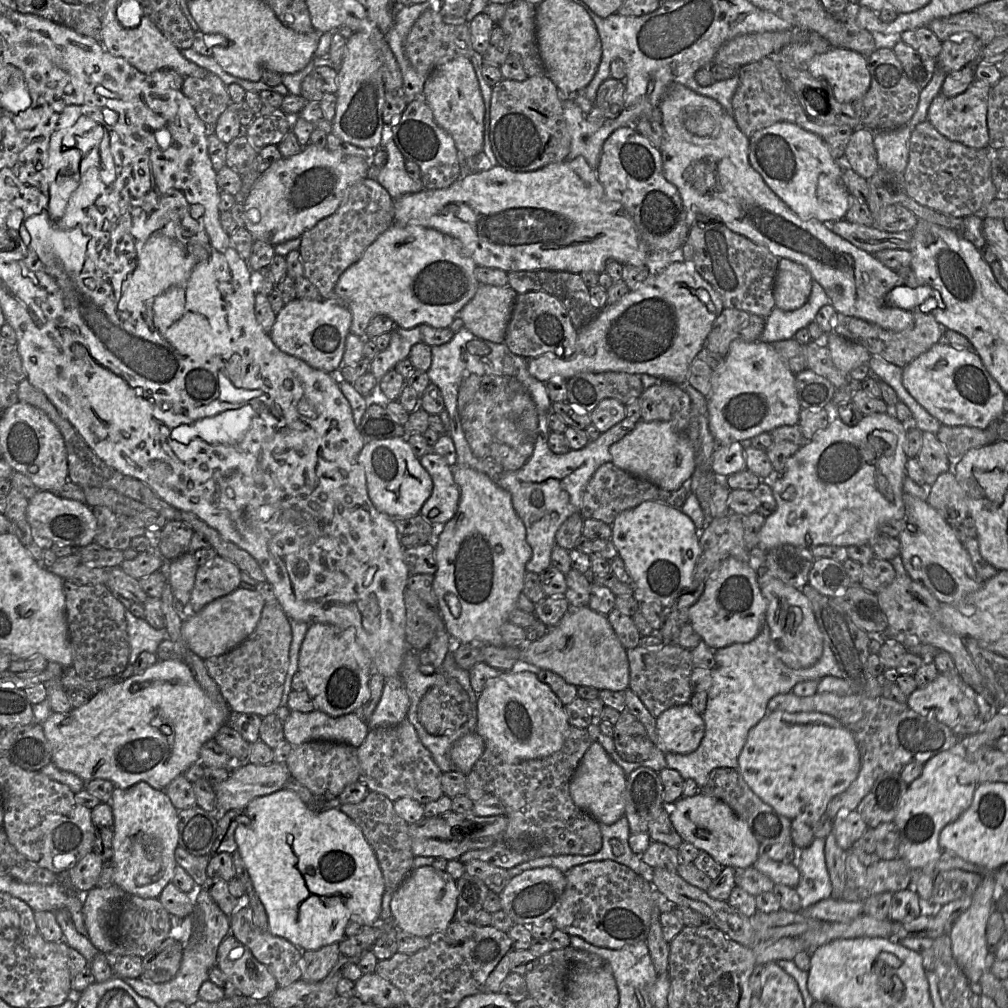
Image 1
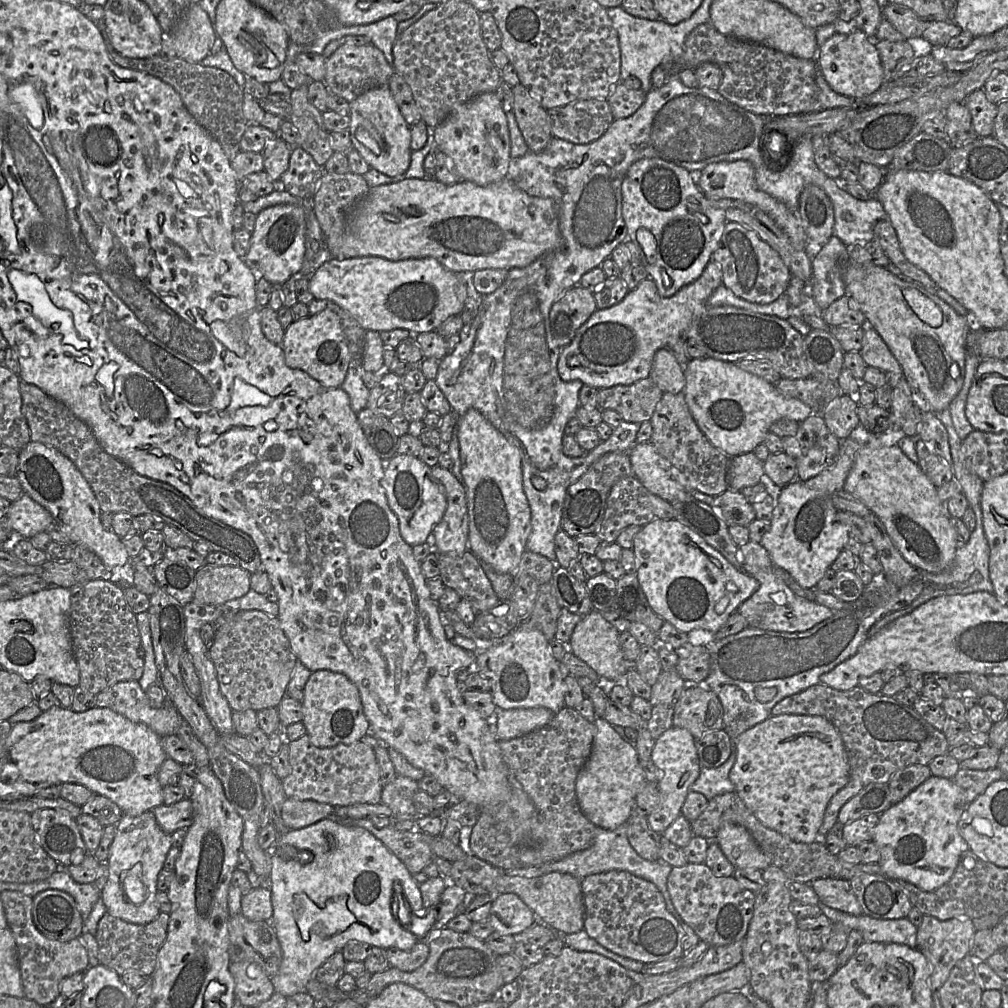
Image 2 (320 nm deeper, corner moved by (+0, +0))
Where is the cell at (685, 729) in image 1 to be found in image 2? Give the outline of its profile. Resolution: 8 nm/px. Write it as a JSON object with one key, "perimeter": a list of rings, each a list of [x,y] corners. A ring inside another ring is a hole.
{"perimeter":[[[672,726],[655,740],[651,760],[662,772],[662,778],[657,784],[660,792],[659,807],[647,817],[647,821],[653,831],[663,834],[681,814],[681,808],[691,790],[691,785],[699,777],[701,766],[696,740],[688,730]]]}

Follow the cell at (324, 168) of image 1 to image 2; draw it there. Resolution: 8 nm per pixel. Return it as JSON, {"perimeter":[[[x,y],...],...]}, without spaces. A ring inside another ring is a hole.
{"perimeter":[[[279,204],[265,208],[256,216],[250,248],[243,260],[257,277],[265,278],[272,285],[282,285],[303,266],[305,237],[306,211],[303,205]]]}

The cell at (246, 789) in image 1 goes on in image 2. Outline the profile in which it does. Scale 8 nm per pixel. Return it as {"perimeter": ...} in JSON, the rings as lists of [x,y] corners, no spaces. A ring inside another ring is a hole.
{"perimeter":[[[187,797],[172,805],[159,805],[152,811],[158,825],[170,835],[178,829],[189,828],[193,824],[193,805]]]}

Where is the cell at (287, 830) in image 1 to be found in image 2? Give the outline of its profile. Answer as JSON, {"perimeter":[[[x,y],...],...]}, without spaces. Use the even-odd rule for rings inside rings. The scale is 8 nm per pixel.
{"perimeter":[[[329,817],[324,818],[314,824],[300,829],[289,829],[284,834],[279,834],[275,843],[267,850],[271,860],[271,902],[273,907],[273,915],[271,922],[277,934],[281,951],[282,961],[278,973],[271,977],[271,982],[274,986],[275,992],[278,992],[285,997],[293,996],[297,993],[306,992],[306,986],[310,981],[312,974],[335,952],[341,951],[346,943],[350,941],[360,941],[370,944],[371,946],[389,949],[398,948],[400,950],[408,951],[420,941],[413,932],[406,928],[409,926],[412,915],[417,913],[424,913],[426,908],[423,906],[422,895],[419,885],[414,879],[413,875],[408,871],[406,866],[372,833],[363,827],[358,826],[345,826],[337,823]],[[291,846],[297,851],[301,852],[301,857],[298,858],[285,858],[281,854],[282,848]]]}

